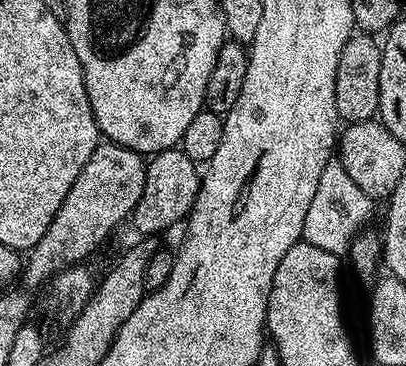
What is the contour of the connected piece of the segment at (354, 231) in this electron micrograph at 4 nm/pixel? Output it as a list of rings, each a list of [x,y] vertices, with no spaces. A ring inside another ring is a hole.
[[[332,159],[320,174],[320,183],[316,183],[316,192],[312,194],[312,204],[308,206],[308,216],[304,218],[304,231],[302,240],[312,247],[320,247],[320,251],[328,251],[339,255],[349,254],[361,229],[367,228],[370,212],[374,209],[375,202],[356,182],[344,171],[341,161]]]

